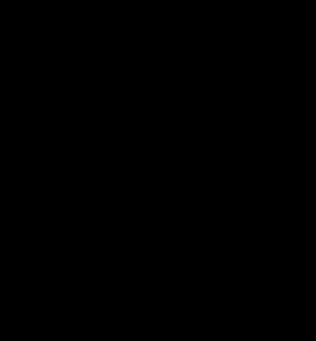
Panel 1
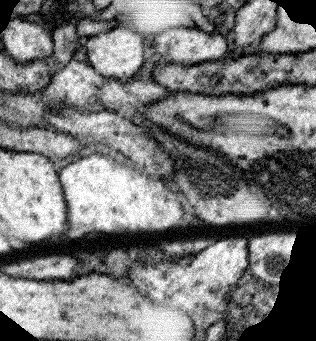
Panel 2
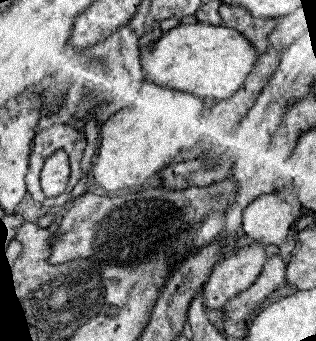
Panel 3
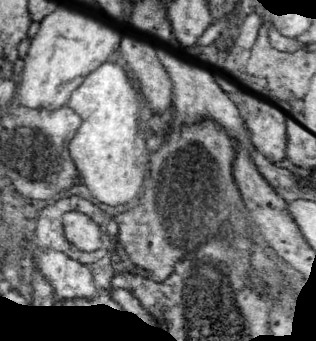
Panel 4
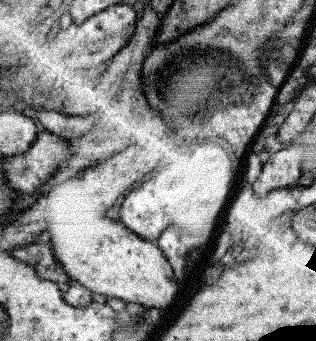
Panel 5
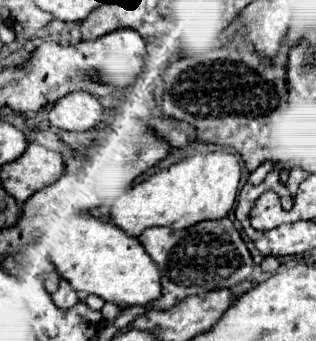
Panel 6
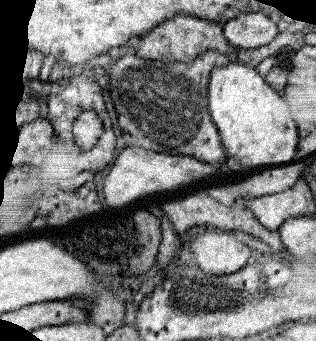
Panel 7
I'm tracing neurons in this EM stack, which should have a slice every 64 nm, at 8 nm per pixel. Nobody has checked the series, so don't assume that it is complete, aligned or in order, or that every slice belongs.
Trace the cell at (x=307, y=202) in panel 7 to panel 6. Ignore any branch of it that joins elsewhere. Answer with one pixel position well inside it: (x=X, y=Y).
(x=40, y=167)

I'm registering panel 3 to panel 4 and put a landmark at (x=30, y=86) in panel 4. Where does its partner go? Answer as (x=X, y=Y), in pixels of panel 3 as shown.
(x=147, y=47)

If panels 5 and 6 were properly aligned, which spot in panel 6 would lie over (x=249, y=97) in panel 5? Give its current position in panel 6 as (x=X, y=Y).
(x=261, y=113)

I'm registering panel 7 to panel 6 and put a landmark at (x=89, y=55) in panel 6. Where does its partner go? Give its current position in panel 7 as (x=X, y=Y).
(x=198, y=316)

